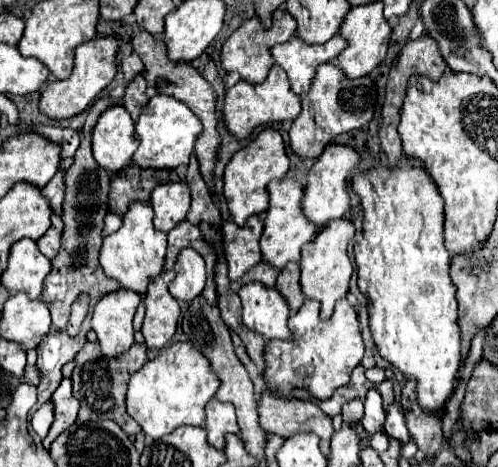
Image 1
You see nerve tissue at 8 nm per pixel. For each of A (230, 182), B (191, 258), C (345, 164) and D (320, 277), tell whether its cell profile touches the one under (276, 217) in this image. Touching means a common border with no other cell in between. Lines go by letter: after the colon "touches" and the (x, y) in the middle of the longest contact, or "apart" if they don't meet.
A: touches (268, 192)
B: apart
C: touches (303, 209)
D: touches (305, 243)

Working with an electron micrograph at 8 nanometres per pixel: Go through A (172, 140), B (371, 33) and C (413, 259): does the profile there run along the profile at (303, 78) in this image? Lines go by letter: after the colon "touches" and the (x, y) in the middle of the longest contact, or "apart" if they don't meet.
A: apart
B: touches (345, 47)
C: apart

